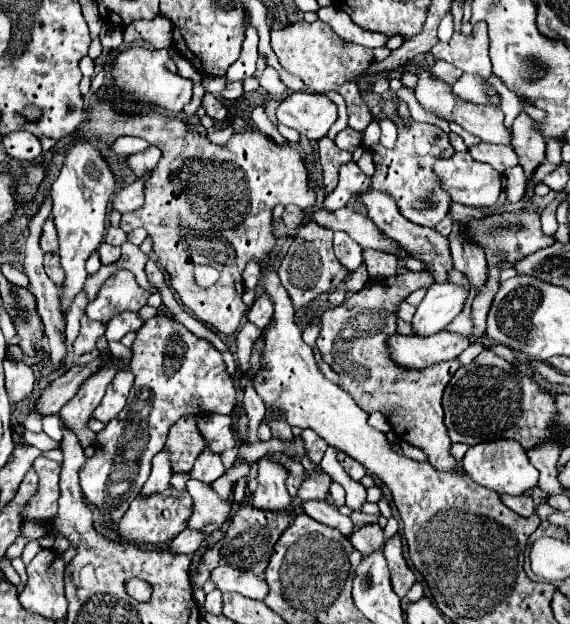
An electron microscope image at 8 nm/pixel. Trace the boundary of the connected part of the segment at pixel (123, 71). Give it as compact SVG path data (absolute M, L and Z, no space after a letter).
M134 46L126 52L122 52L116 58L114 70L112 70L112 78L114 84L118 86L118 92L122 94L132 94L138 104L144 106L152 106L156 104L158 108L166 110L168 114L180 114L184 110L184 106L190 102L192 96L192 82L186 78L180 78L178 74L172 74L164 68L166 64L166 52L164 50L146 50L146 46Z

